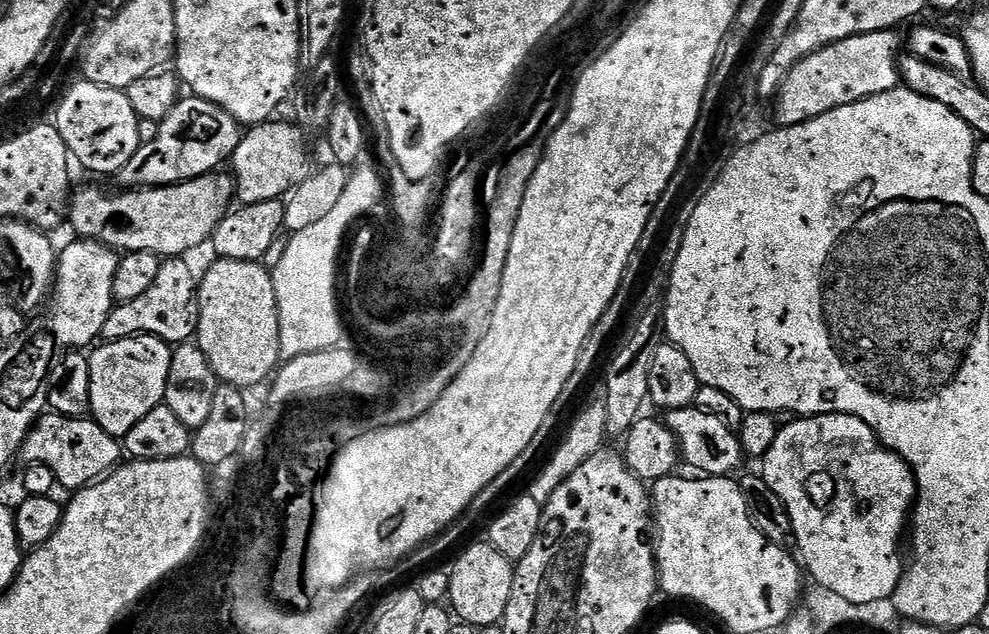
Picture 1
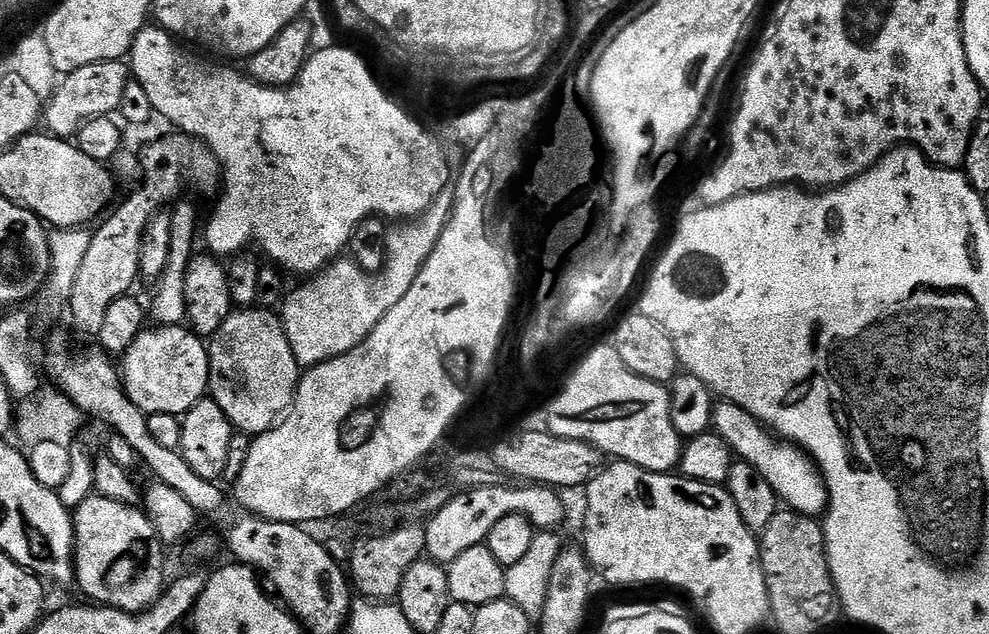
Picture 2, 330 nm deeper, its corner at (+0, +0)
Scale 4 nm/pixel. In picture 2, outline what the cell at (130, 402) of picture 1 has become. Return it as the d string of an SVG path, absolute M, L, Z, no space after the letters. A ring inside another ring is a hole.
M156 326L140 333L127 352L123 353L122 379L128 391L130 402L138 406L149 416L170 414L183 417L199 400L205 399L208 392L208 349L205 341L188 326Z

